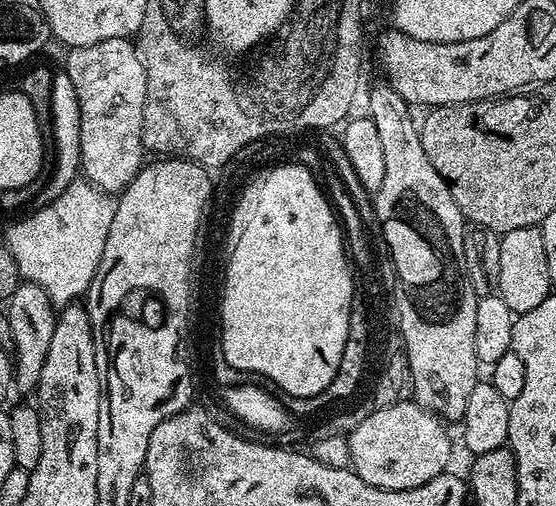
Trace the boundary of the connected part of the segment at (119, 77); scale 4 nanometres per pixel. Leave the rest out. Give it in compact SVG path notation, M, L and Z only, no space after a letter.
M108 38L65 53L64 70L80 104L81 175L102 192L120 194L144 166L142 123L146 75L137 47L127 38Z

